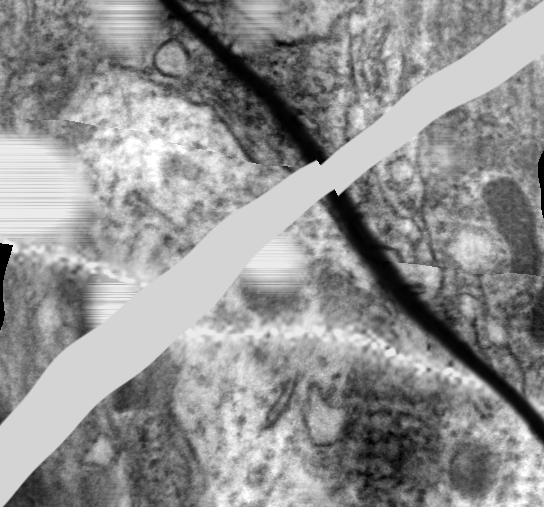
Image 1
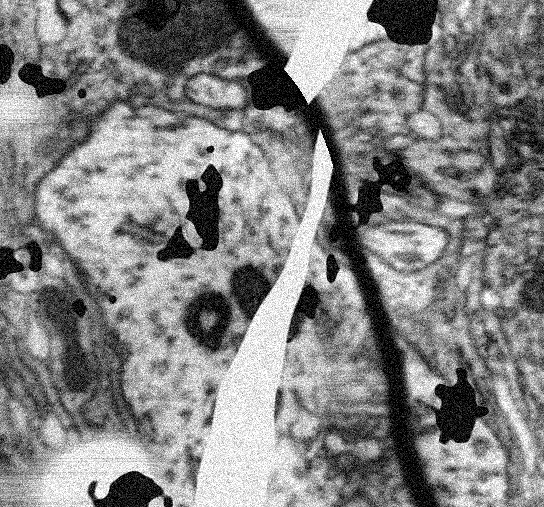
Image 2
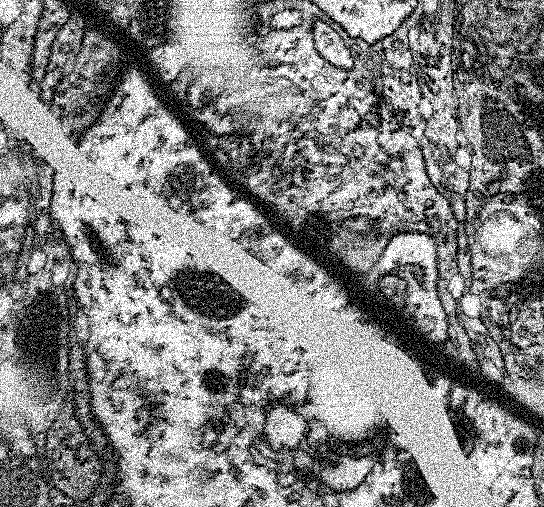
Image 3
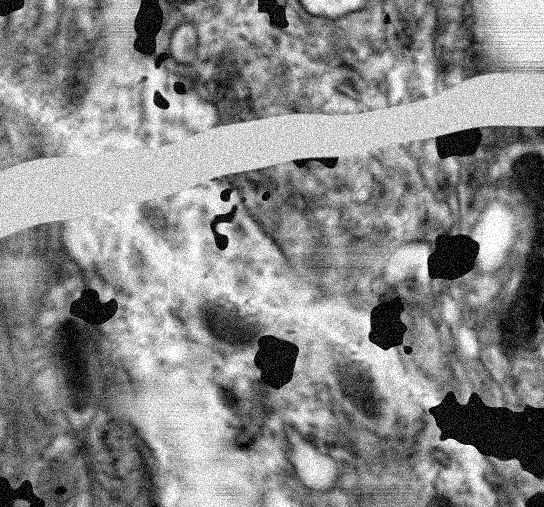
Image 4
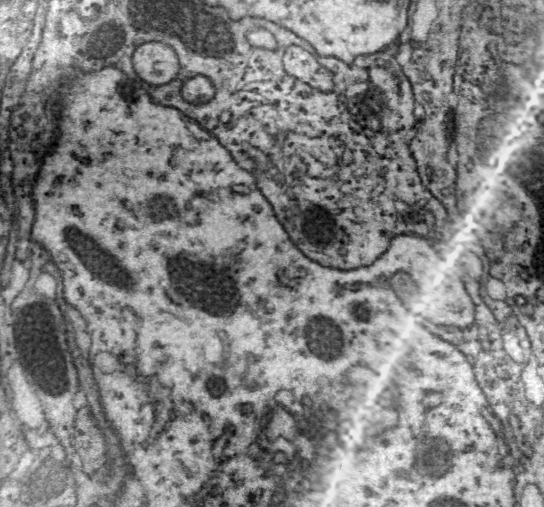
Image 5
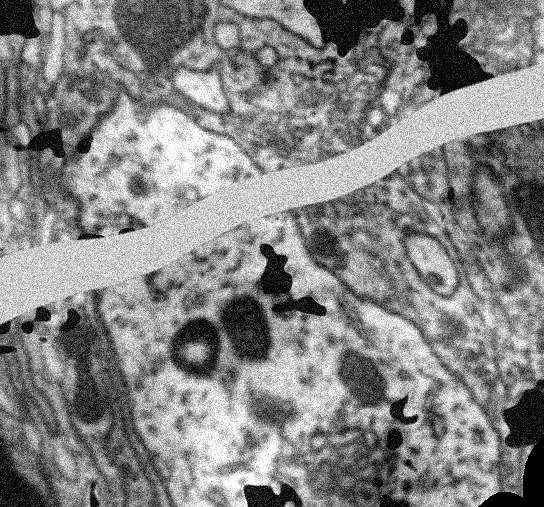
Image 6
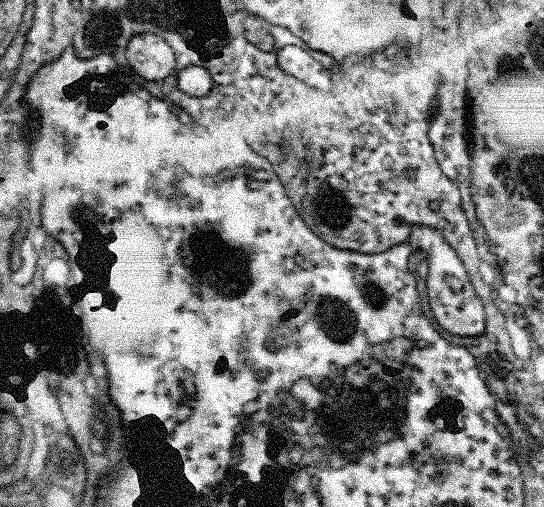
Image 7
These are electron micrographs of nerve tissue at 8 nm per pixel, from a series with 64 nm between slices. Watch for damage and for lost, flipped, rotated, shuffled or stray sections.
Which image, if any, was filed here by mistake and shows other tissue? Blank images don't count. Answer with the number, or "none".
none

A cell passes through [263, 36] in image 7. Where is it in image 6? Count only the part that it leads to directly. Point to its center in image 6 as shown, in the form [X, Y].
[228, 36]

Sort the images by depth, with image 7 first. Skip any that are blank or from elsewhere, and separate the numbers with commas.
7, 5, 3, 4, 1, 2, 6

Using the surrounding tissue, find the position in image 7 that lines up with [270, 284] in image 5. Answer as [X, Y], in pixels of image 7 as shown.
[285, 271]

